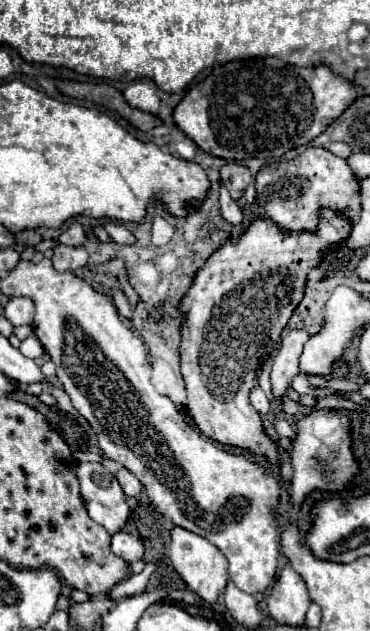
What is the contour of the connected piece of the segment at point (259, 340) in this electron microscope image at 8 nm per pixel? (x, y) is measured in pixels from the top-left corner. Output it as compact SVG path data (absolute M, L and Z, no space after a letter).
M323 210L319 230L315 234L287 232L277 228L271 220L259 218L249 230L239 238L239 242L229 240L223 244L195 274L193 286L183 298L183 344L181 344L181 374L187 386L187 410L195 420L197 428L211 440L225 446L237 446L263 460L275 464L279 458L277 444L267 436L259 412L249 402L249 392L257 386L259 370L267 358L267 350L273 350L281 338L281 330L287 326L293 310L303 298L305 280L311 268L319 264L325 250L335 242L343 242L351 232L349 220L337 212Z

